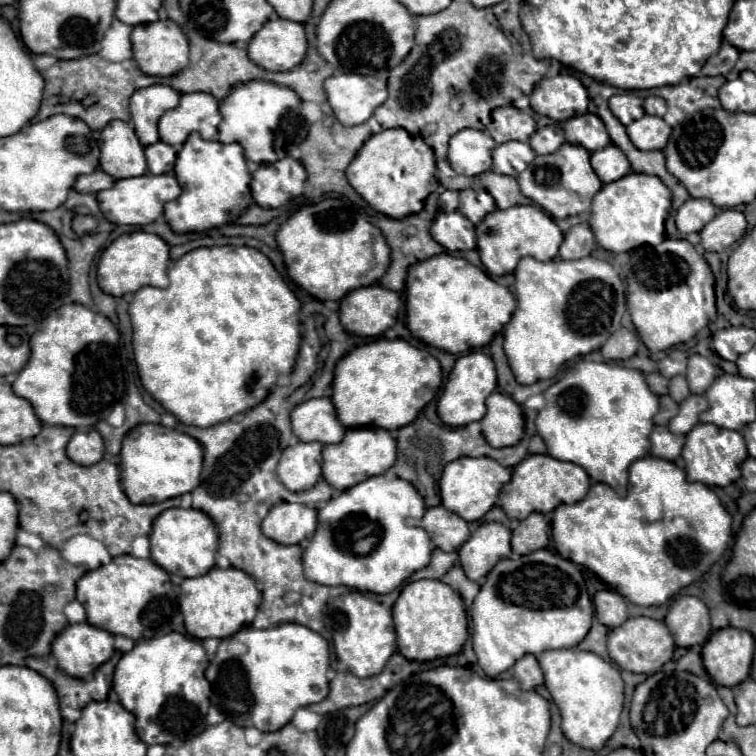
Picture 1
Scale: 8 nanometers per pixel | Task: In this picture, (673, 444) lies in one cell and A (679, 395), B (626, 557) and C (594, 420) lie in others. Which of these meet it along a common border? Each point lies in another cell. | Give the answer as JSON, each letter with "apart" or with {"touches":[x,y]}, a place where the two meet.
{"A":"apart","B":{"touches":[661,458]},"C":{"touches":[649,439]}}

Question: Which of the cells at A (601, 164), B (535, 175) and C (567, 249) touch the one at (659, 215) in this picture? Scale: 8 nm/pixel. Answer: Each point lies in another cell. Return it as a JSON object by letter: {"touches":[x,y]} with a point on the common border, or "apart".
{"A":{"touches":[617,179]},"B":{"touches":[593,197]},"C":{"touches":[593,232]}}

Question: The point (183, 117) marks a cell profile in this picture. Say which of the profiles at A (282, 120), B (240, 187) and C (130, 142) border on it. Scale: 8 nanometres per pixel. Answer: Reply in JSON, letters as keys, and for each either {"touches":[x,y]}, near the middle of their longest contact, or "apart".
{"A":{"touches":[221,119]},"B":{"touches":[199,134]},"C":"apart"}

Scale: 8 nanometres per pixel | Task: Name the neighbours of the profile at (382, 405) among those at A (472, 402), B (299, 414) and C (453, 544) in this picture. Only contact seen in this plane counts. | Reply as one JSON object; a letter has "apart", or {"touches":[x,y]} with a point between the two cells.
{"A":{"touches":[441,386]},"B":{"touches":[336,413]},"C":"apart"}

